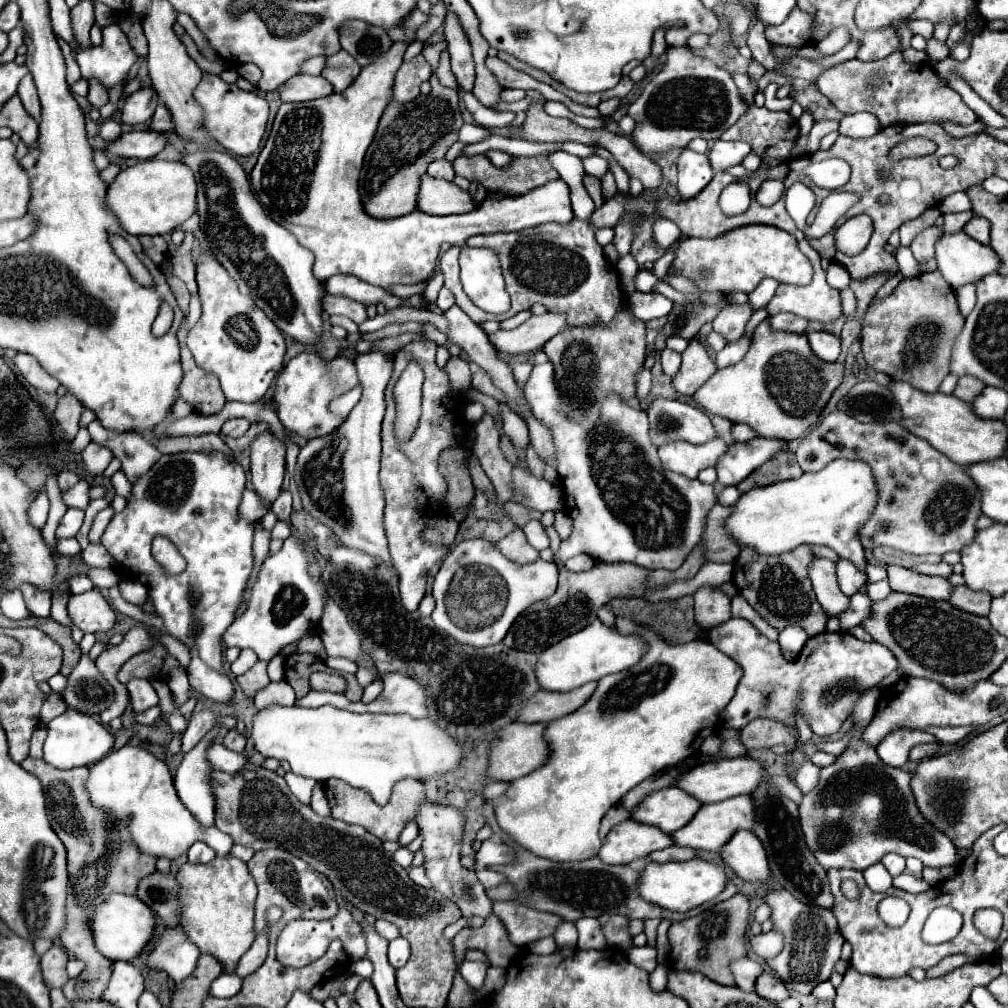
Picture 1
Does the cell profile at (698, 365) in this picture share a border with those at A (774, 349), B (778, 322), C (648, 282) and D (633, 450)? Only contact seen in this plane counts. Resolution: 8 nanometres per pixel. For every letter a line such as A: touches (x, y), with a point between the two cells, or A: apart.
A: touches (704, 383)
B: apart
C: apart
D: apart

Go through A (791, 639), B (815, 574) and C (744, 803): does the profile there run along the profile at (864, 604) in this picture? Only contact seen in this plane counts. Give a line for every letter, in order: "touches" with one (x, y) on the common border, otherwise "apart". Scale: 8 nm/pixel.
A: apart
B: touches (846, 608)
C: apart

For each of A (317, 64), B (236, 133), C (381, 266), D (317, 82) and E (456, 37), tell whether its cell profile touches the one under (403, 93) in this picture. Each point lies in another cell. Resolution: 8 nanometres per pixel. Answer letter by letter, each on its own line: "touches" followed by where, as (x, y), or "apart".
A: apart
B: apart
C: touches (394, 80)
D: apart
E: apart

